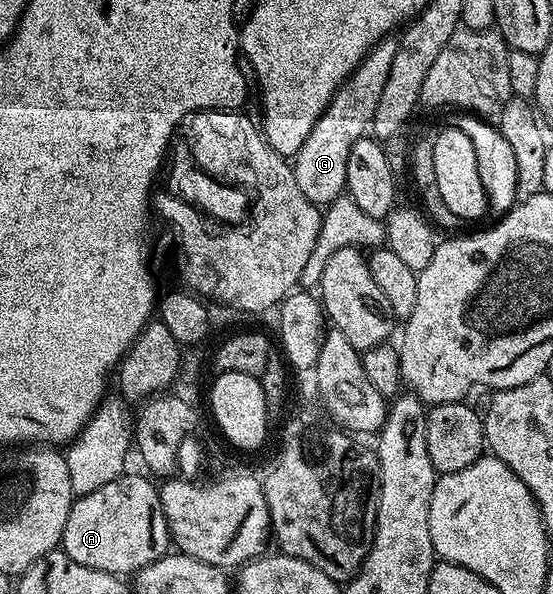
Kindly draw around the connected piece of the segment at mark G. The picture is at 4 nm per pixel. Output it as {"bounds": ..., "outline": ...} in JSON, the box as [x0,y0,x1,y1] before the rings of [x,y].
{"bounds":[292,37,397,205],"outline":[[[386,37],[366,53],[361,64],[349,74],[345,84],[333,94],[333,99],[319,121],[315,121],[315,129],[307,133],[307,141],[303,141],[297,154],[292,156],[296,184],[309,203],[328,205],[346,194],[347,157],[351,157],[351,145],[370,134],[379,97],[387,86],[391,63],[395,61],[396,48],[397,39]]]}

